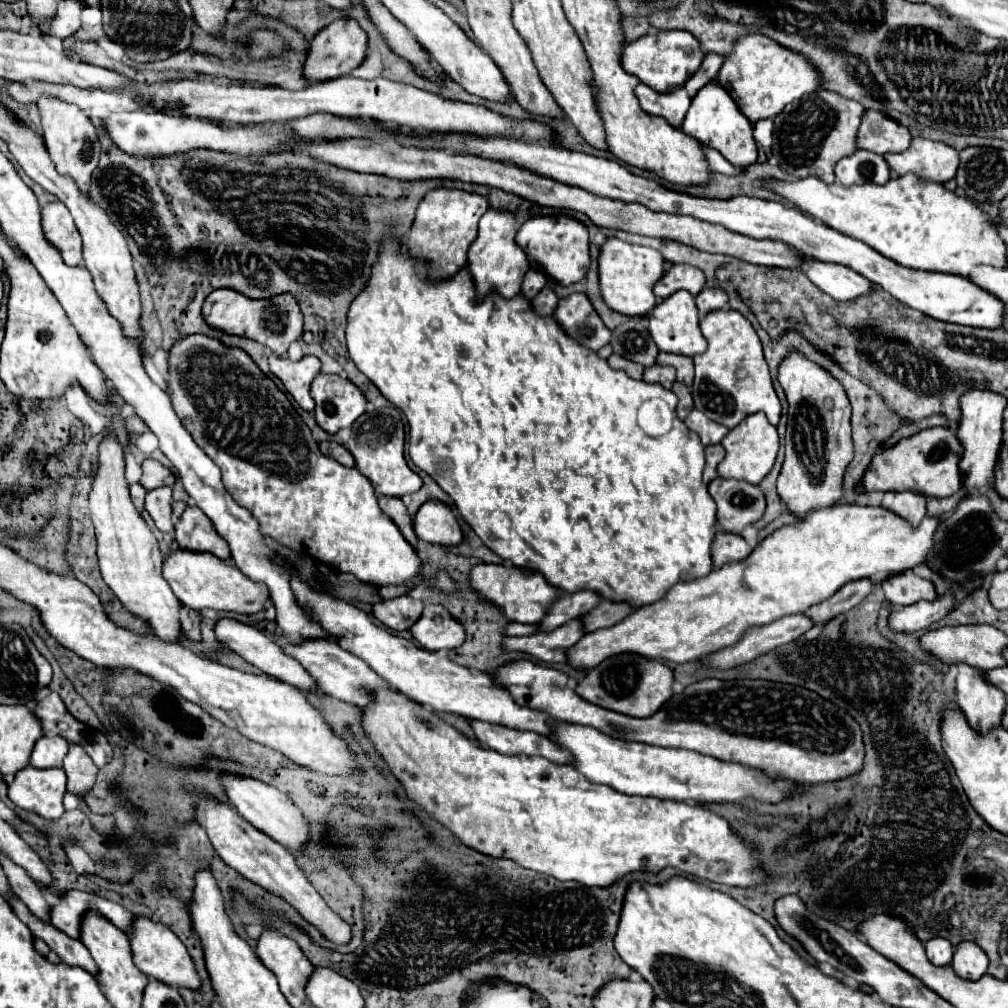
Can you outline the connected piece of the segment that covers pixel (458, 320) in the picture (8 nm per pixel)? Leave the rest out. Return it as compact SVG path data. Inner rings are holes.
M386 236L366 290L350 306L346 340L350 358L358 370L370 378L382 396L406 414L410 426L410 460L440 484L440 488L454 500L462 518L500 558L510 560L514 566L540 572L550 586L564 592L594 590L606 600L626 602L632 610L662 598L662 594L674 586L682 574L706 576L714 570L710 546L716 536L716 504L708 494L708 486L702 482L706 464L704 446L700 444L698 434L678 420L676 396L658 384L632 380L626 372L612 370L606 360L596 356L596 352L586 350L568 338L552 316L538 316L532 310L530 300L520 294L512 300L490 294L484 302L476 304L474 282L466 270L460 270L454 278L440 284L420 280L414 272L412 258L402 252L400 244L396 244L392 236Z

